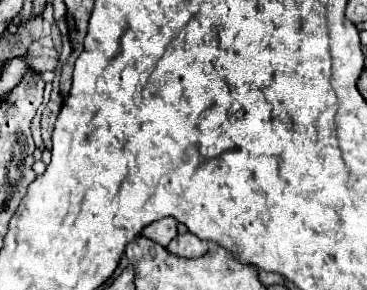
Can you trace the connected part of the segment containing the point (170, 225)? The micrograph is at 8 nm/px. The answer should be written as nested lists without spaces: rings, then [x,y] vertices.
[[[164,217],[164,219],[154,221],[148,227],[144,227],[142,235],[150,237],[152,241],[156,241],[160,245],[168,245],[176,237],[176,233],[178,233],[176,227],[178,227],[178,221],[174,217]]]

